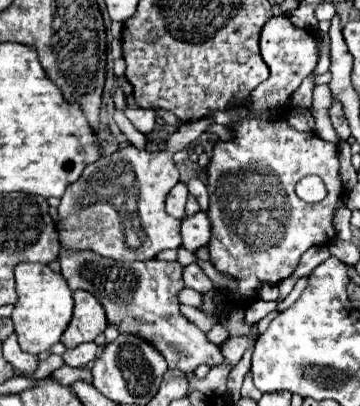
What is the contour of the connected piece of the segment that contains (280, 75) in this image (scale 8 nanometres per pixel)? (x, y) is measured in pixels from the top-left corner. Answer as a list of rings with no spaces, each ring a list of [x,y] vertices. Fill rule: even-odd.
[[[272,16],[260,34],[260,50],[262,50],[262,58],[270,68],[270,78],[266,82],[262,82],[252,94],[250,98],[244,102],[244,106],[248,106],[252,112],[260,112],[260,110],[268,110],[268,108],[276,108],[282,106],[290,94],[300,86],[300,82],[316,68],[318,64],[318,48],[316,48],[316,40],[314,34],[302,28],[296,28],[288,16]]]

